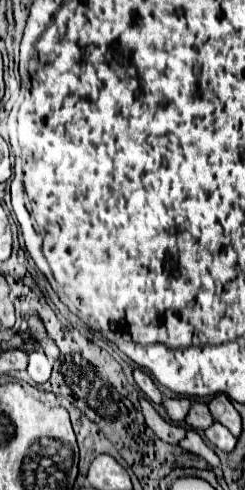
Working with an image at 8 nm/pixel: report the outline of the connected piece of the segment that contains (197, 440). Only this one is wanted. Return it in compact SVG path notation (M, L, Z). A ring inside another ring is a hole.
M189 430L187 432L187 436L179 442L179 446L183 448L183 450L187 450L187 452L191 452L191 454L197 454L197 456L201 456L203 460L207 460L211 466L219 466L219 458L217 458L217 454L203 442L203 438L199 436L199 432L195 432L195 430Z

